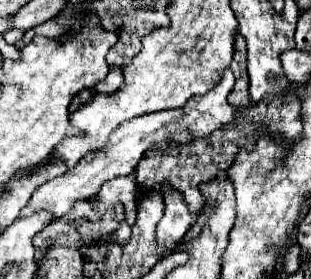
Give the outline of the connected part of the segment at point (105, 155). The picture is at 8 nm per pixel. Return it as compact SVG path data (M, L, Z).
M227 67L227 69L223 69L219 83L213 89L209 89L205 95L191 97L185 107L141 115L141 117L135 117L135 119L123 123L119 129L113 131L103 153L95 153L91 157L87 155L77 163L77 167L73 171L59 175L53 181L43 183L33 193L29 205L21 211L19 217L29 217L31 213L35 213L39 209L49 209L55 219L63 217L75 205L75 201L89 199L89 197L97 195L103 181L109 181L117 175L133 173L137 163L145 157L147 151L151 151L151 149L167 151L169 147L185 145L187 141L193 141L195 137L207 137L217 127L231 123L235 119L235 109L227 103L227 95L233 91L233 85L235 85L235 75L233 75L231 67Z

